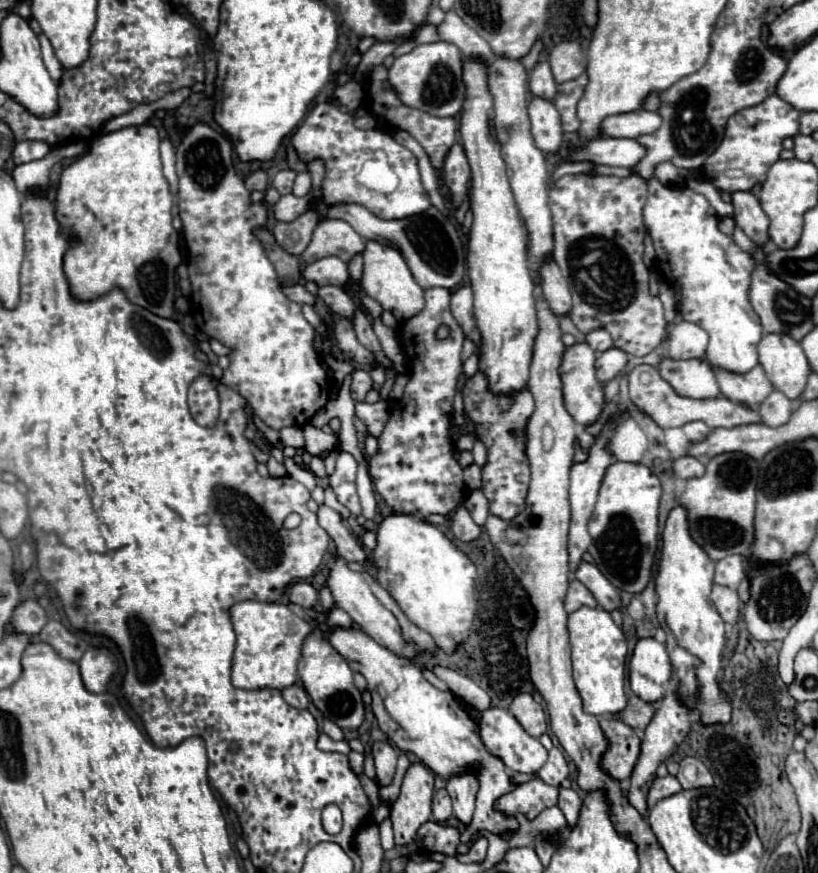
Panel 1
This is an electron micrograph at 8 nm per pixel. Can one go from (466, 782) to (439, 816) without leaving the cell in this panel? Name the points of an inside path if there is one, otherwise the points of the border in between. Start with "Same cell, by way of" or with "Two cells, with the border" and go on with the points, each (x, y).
Two cells, with the border (442, 786), (447, 790), (447, 793), (449, 793), (449, 797), (451, 798), (454, 816)

